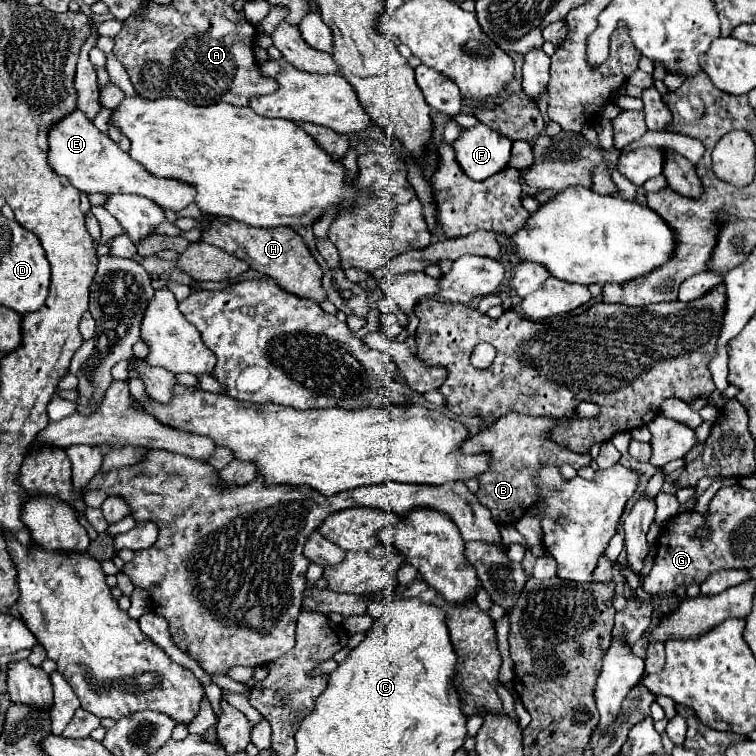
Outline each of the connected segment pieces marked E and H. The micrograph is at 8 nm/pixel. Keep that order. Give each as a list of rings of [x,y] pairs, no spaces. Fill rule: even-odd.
[[[81,110],[67,114],[65,120],[59,120],[51,126],[49,166],[59,176],[65,176],[79,192],[85,192],[85,194],[93,194],[93,192],[139,194],[153,200],[161,208],[171,208],[175,212],[183,210],[195,198],[195,188],[191,188],[189,184],[151,176],[151,172],[147,172],[143,166],[131,160],[127,152],[121,152],[121,148],[107,134],[99,132]]]
[[[217,216],[205,226],[201,240],[245,260],[253,270],[277,280],[277,284],[287,292],[309,298],[313,302],[321,302],[325,298],[325,292],[321,288],[323,272],[305,246],[303,238],[293,228],[247,228],[245,224]]]

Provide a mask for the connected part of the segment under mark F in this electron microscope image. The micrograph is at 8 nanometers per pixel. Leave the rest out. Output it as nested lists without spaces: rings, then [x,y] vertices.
[[[485,124],[465,128],[453,142],[455,160],[471,180],[485,180],[501,172],[511,156],[511,140]]]

